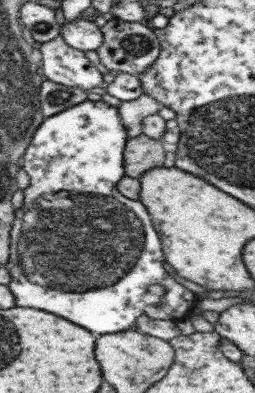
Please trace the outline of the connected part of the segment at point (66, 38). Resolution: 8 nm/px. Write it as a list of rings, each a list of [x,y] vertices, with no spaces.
[[[78,18],[75,21],[59,25],[62,41],[71,48],[81,50],[96,50],[102,44],[100,29],[94,25],[92,19]]]

